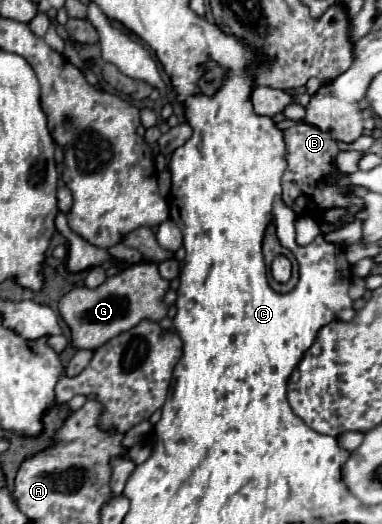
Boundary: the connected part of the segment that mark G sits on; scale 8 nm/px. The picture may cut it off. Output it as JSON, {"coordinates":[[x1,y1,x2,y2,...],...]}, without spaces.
{"coordinates":[[138,262,128,266,116,276,110,276,106,284,98,288,74,288,66,296,62,296,58,310,62,320,72,330,72,344,76,348,88,348,96,350,106,340,118,336,118,332,124,332,126,328,132,328,140,320,162,320,168,312,168,306,164,304,164,294,168,290,168,280,164,280,158,274,158,266,150,262]]}

